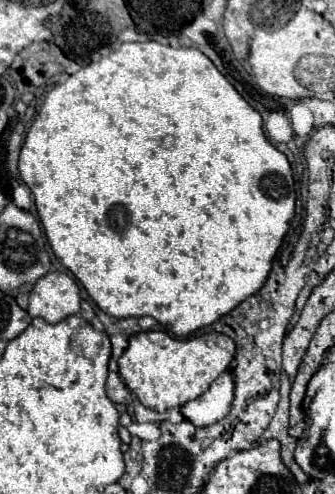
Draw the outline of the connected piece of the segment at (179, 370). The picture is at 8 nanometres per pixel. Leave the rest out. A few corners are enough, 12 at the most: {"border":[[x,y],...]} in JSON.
{"border":[[219,332],[131,334],[119,374],[143,406],[201,396],[229,368]]}

